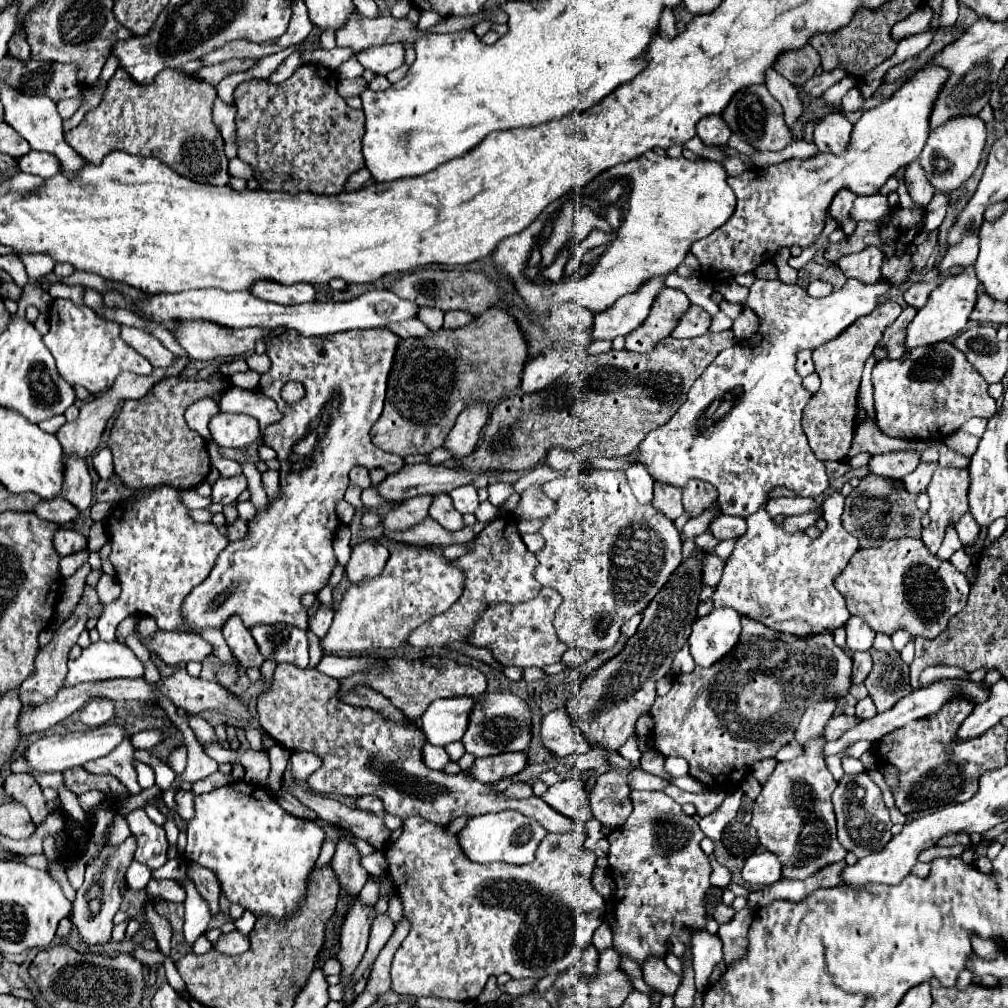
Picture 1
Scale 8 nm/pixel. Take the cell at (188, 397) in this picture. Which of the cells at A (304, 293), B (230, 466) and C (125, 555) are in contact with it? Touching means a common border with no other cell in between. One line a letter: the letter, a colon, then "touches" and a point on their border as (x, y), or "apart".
A: apart
B: touches (208, 456)
C: touches (169, 485)

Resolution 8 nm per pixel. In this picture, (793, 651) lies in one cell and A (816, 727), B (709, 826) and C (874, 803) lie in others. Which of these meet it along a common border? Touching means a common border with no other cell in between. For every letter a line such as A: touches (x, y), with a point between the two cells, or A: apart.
A: touches (805, 710)
B: touches (732, 789)
C: apart

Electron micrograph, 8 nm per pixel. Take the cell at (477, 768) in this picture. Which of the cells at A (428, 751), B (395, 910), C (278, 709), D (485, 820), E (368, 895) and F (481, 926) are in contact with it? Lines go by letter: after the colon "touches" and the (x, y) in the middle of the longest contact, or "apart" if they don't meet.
A: apart
B: apart
C: touches (477, 780)
D: apart
E: apart
F: apart

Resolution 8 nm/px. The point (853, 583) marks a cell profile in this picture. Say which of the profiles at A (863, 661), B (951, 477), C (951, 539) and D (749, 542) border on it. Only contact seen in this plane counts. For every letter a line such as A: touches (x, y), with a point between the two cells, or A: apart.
A: apart
B: touches (927, 547)
C: touches (940, 558)
D: touches (835, 586)

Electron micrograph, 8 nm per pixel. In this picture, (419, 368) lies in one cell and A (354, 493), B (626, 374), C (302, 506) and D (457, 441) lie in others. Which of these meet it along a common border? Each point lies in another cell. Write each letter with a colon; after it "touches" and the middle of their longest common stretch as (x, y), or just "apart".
A: apart
B: touches (510, 395)
C: touches (382, 409)
D: touches (459, 414)

